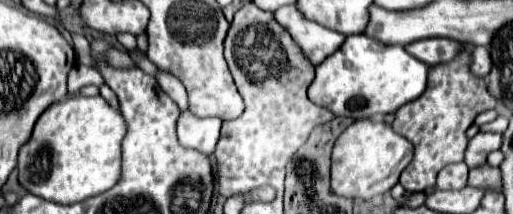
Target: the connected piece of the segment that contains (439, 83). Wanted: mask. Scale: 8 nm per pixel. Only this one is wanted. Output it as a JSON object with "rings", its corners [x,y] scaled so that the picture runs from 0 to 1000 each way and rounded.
{"rings":[[[918,248],[906,257],[906,276],[891,276],[891,294],[867,294],[867,313],[840,313],[828,435],[813,472],[801,472],[774,519],[766,603],[778,631],[789,631],[809,687],[805,762],[782,808],[778,836],[789,893],[821,902],[844,883],[848,836],[864,780],[879,762],[899,762],[906,743],[914,668],[906,631],[910,593],[938,519],[965,500],[961,453],[945,425],[945,379],[922,369],[922,350],[914,350],[914,294]]]}

